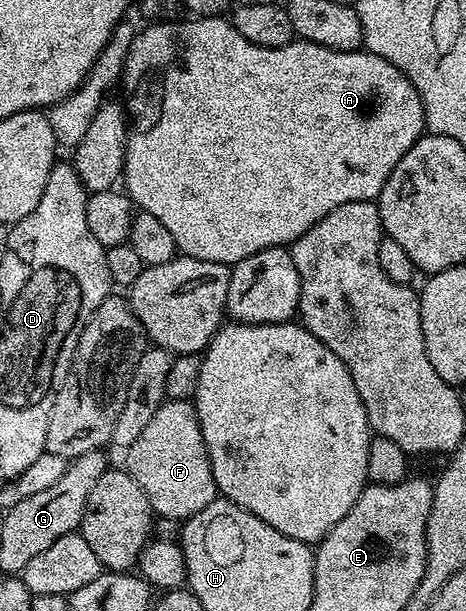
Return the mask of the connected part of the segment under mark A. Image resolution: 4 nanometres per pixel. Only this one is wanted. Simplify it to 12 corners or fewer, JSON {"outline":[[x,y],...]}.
{"outline":[[144,25],[122,185],[231,266],[425,133],[363,48]]}

